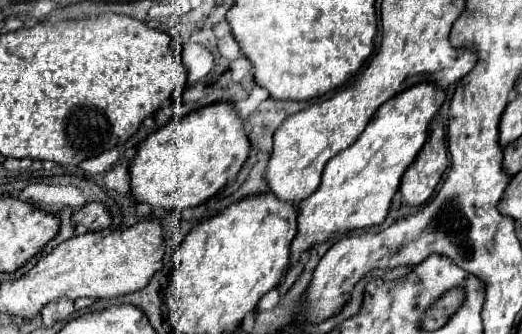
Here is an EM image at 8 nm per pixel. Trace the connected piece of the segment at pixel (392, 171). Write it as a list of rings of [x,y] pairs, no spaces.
[[[420,82],[376,110],[360,138],[326,164],[314,196],[298,206],[298,234],[292,242],[292,264],[300,260],[302,250],[326,242],[332,232],[348,232],[384,222],[390,202],[400,188],[400,180],[422,150],[428,138],[428,124],[444,100],[446,90],[442,86],[436,82]]]

